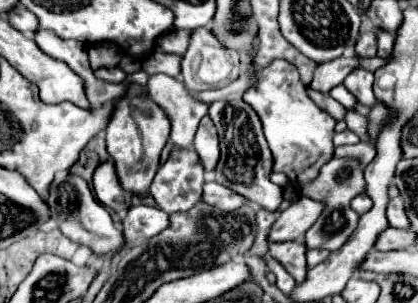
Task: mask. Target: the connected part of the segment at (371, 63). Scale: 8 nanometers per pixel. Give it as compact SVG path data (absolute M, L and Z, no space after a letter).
M339 57L335 61L321 63L315 69L315 75L313 75L313 81L311 81L311 89L321 91L321 93L329 93L355 67L363 67L363 69L369 69L369 71L377 71L385 63L387 63L387 59L379 59L379 57L371 57L371 59L365 59L365 57Z

